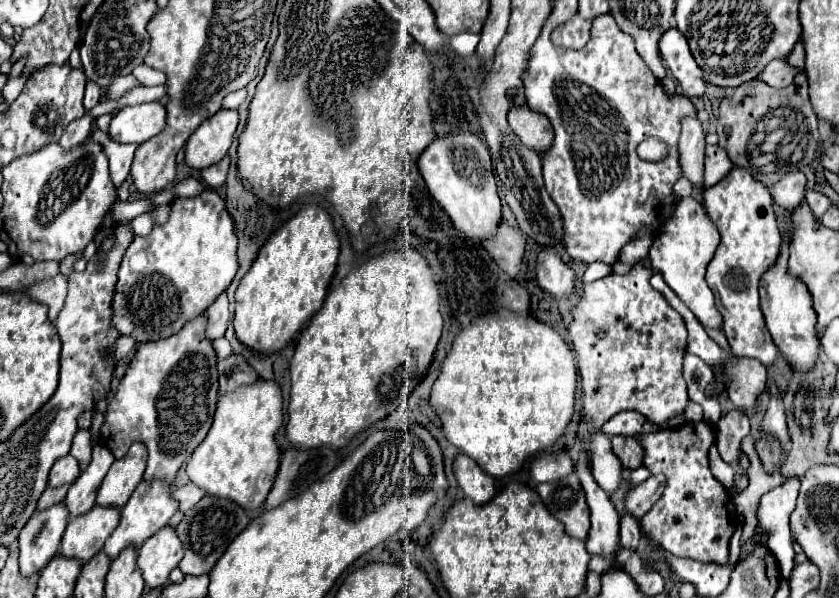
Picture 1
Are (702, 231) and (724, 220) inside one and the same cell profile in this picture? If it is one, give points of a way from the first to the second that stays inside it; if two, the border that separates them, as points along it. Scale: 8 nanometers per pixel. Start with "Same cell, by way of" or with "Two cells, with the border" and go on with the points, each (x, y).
Two cells, with the border (702, 202), (709, 219), (715, 224), (720, 235), (719, 246), (706, 272), (706, 282), (714, 293), (718, 309)

